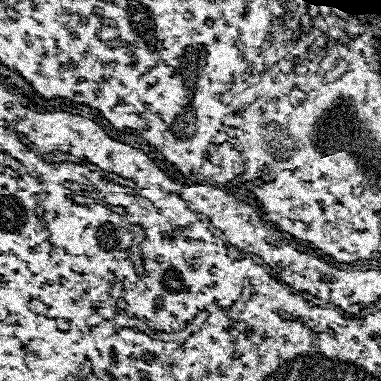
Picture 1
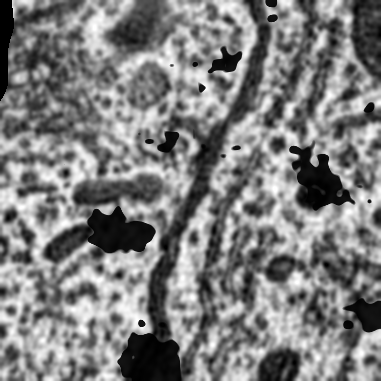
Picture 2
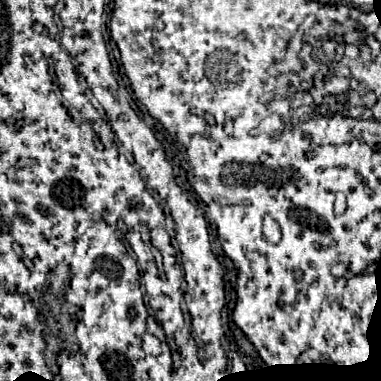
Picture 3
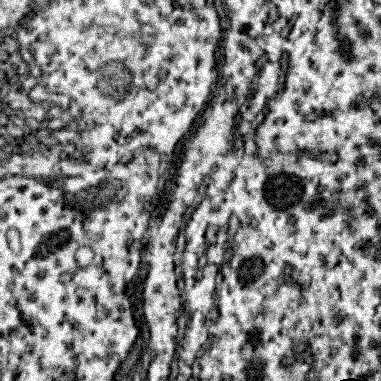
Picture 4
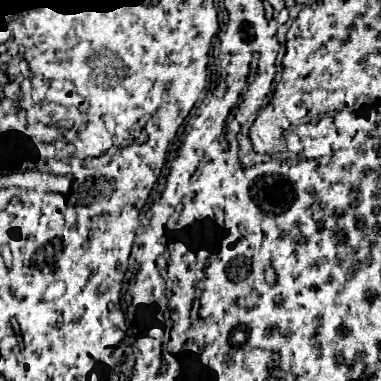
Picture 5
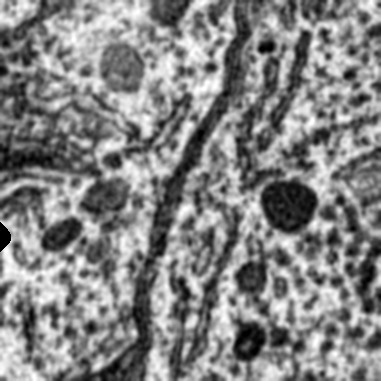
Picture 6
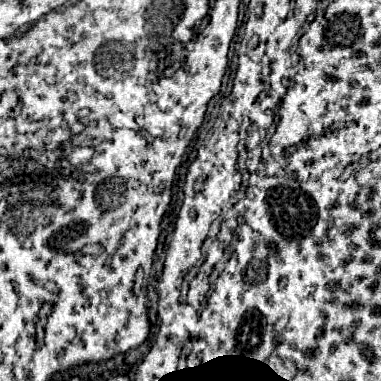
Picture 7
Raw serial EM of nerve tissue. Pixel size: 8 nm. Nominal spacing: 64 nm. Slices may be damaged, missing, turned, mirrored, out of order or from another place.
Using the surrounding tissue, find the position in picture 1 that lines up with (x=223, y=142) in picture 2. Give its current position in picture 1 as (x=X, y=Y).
(x=241, y=204)

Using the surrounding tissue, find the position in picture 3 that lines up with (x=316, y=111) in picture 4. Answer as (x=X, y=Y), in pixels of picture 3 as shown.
(x=25, y=118)

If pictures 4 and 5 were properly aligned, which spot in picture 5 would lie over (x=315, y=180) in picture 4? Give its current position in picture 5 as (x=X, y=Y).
(x=305, y=183)

